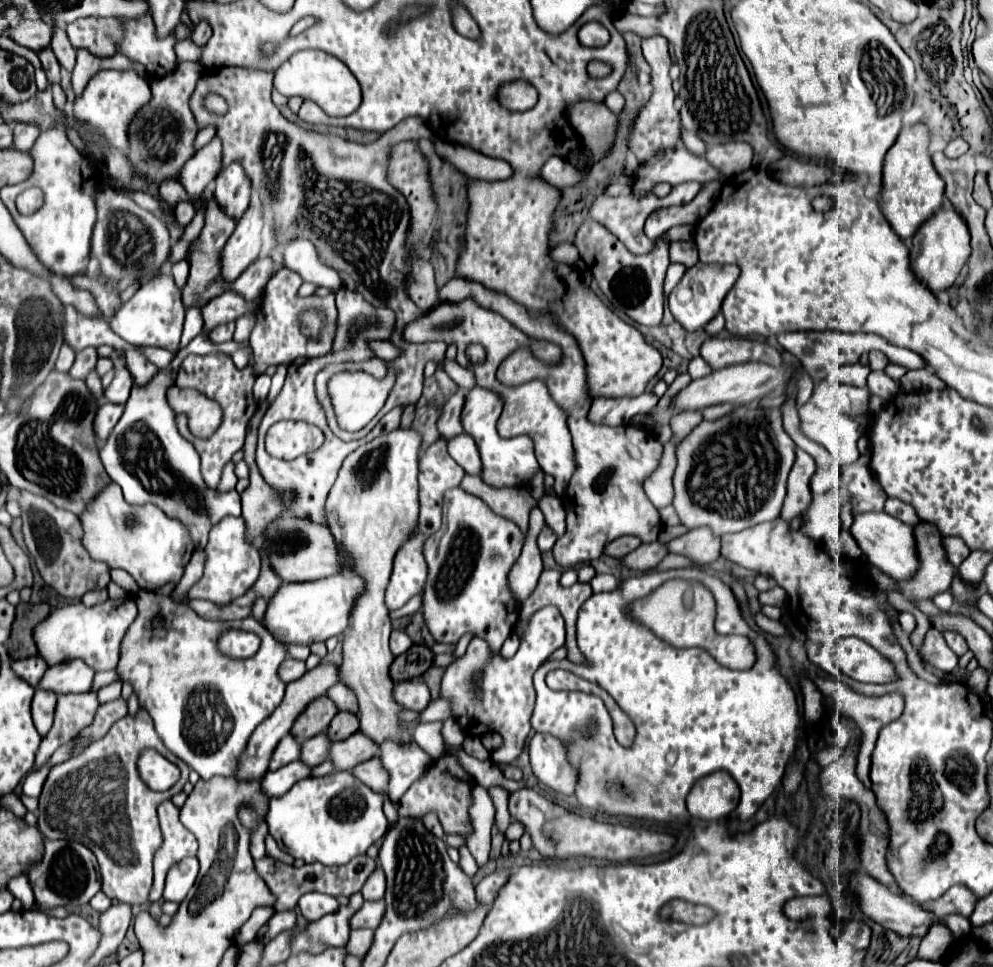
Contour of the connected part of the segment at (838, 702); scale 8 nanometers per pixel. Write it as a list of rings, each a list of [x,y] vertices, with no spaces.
[[[810,674],[808,676],[812,678],[812,682],[822,690],[822,694],[826,698],[829,706],[833,708],[834,712],[839,716],[848,716],[856,722],[856,726],[862,730],[864,734],[864,740],[862,740],[862,746],[860,746],[860,754],[858,754],[858,766],[856,766],[856,776],[858,780],[864,784],[864,788],[872,788],[872,782],[870,782],[870,756],[872,756],[872,750],[874,750],[874,742],[878,738],[878,732],[890,724],[892,720],[896,720],[902,710],[904,710],[904,700],[900,694],[886,694],[886,696],[878,696],[878,698],[868,698],[868,696],[860,696],[856,694],[854,690],[850,690],[848,686],[844,686],[842,682],[838,680],[832,680],[832,678],[820,678],[818,674]]]

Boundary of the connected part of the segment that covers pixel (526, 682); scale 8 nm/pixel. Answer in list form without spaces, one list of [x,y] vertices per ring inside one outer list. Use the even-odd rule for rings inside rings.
[[[542,608],[534,612],[526,622],[518,618],[516,632],[520,636],[520,648],[512,658],[502,658],[492,652],[486,640],[472,638],[466,654],[452,662],[442,678],[440,694],[452,700],[452,712],[462,730],[478,728],[482,732],[494,730],[504,738],[502,748],[492,752],[496,764],[516,760],[530,734],[530,718],[534,710],[536,692],[532,686],[532,674],[548,660],[548,656],[564,644],[564,620],[556,608]]]

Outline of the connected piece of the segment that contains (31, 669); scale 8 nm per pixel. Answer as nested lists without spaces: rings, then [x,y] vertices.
[[[32,656],[32,658],[22,658],[22,660],[12,662],[12,668],[14,668],[14,672],[16,672],[18,676],[22,676],[30,686],[38,688],[42,676],[46,674],[46,670],[48,670],[50,666],[46,664],[44,658]]]

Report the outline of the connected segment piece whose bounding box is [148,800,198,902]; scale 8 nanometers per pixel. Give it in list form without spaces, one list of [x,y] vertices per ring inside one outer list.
[[[170,800],[158,806],[158,818],[160,818],[164,844],[154,856],[154,884],[152,884],[148,902],[162,900],[162,886],[168,870],[182,858],[196,856],[198,852],[196,836],[182,826],[178,818],[178,808]]]

